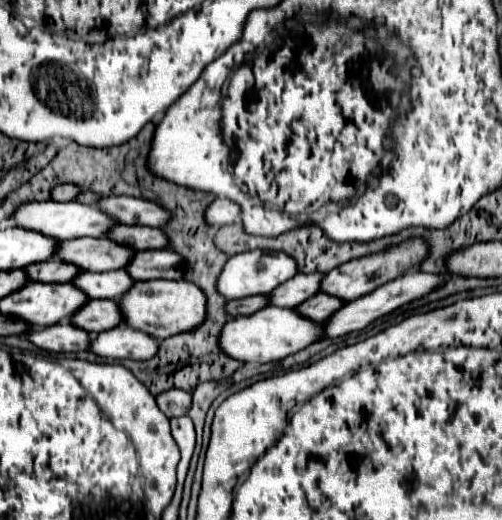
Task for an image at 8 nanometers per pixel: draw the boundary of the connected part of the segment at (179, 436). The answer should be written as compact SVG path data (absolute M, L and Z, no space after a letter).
M189 416L171 418L171 434L181 450L181 462L177 468L189 468L189 460L195 448L195 430L191 418Z

